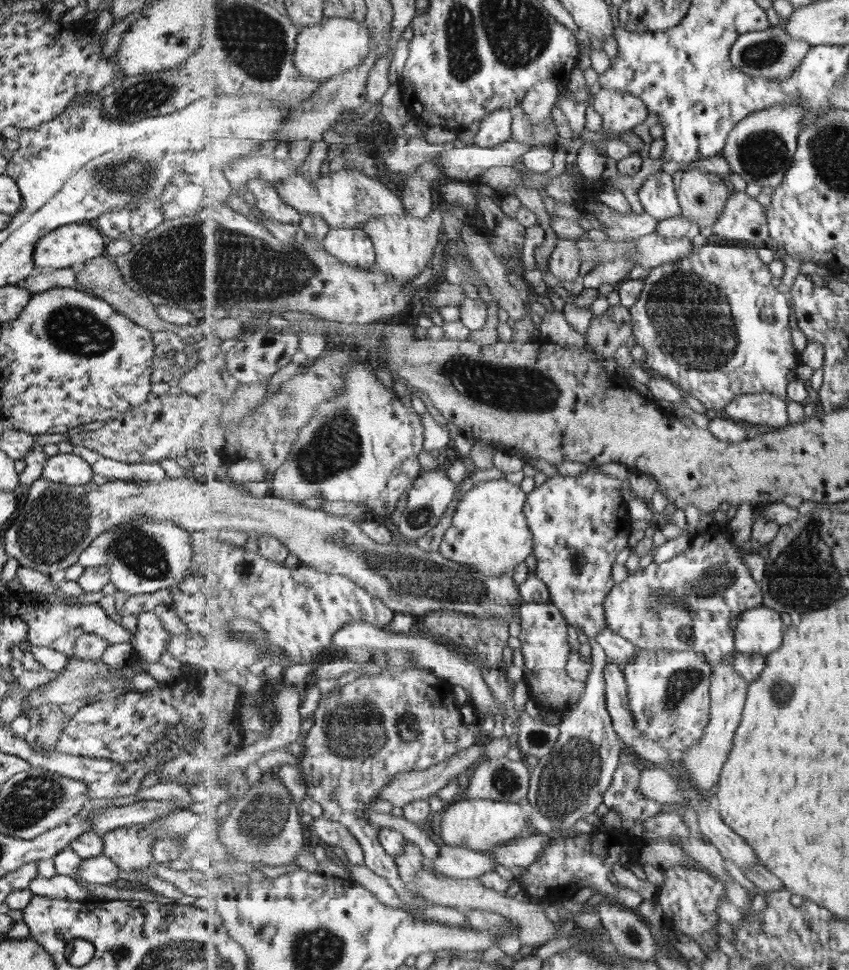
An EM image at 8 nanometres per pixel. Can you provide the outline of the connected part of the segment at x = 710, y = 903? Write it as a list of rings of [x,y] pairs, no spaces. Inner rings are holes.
[[[675,865],[663,870],[663,873],[664,881],[655,899],[663,909],[664,916],[668,921],[667,928],[670,931],[679,930],[679,932],[683,932],[685,936],[694,940],[702,950],[717,949],[717,936],[719,936],[719,932],[715,930],[715,926],[719,924],[719,912],[717,912],[717,908],[719,908],[721,898],[727,896],[727,890],[725,889],[727,886],[719,878],[716,878],[711,872],[705,869],[697,870]]]

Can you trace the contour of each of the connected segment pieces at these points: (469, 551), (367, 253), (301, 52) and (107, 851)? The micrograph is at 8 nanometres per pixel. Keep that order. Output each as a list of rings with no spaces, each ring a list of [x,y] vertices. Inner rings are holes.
[[[506,479],[477,483],[458,500],[450,527],[442,538],[440,554],[489,577],[511,575],[524,566],[527,556],[535,554],[533,532],[524,513],[527,501],[528,494],[519,484],[511,484]]]
[[[361,227],[358,229],[330,229],[323,239],[331,255],[354,267],[369,269],[376,262],[376,247]]]
[[[343,17],[325,18],[319,24],[302,27],[297,42],[295,58],[293,58],[297,70],[308,80],[322,84],[332,77],[349,73],[359,65],[363,65],[372,49],[368,25]]]
[[[129,825],[100,834],[102,855],[112,860],[120,870],[149,867],[154,861],[151,847],[154,838],[142,825]]]

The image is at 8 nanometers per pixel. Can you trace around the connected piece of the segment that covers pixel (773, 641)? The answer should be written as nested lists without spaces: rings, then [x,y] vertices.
[[[765,605],[745,612],[736,628],[736,650],[745,654],[765,654],[775,652],[784,641],[785,624],[781,614]]]

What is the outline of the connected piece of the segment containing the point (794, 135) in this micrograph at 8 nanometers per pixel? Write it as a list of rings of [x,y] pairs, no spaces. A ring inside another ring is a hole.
[[[777,104],[773,108],[749,114],[729,134],[723,157],[730,170],[739,174],[747,183],[777,188],[793,164],[805,116],[807,110],[795,104]]]

